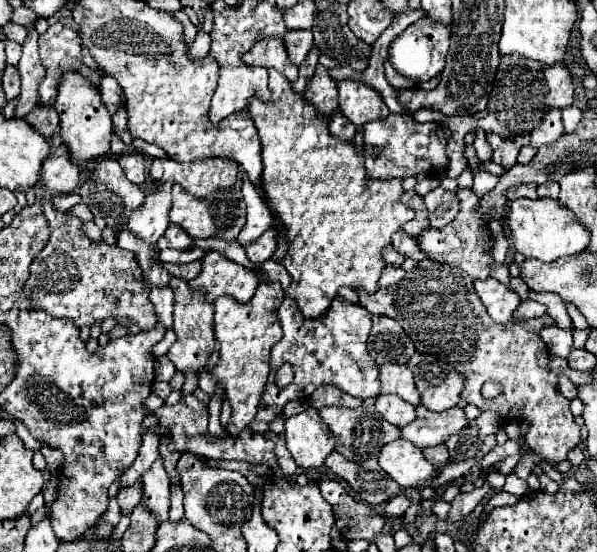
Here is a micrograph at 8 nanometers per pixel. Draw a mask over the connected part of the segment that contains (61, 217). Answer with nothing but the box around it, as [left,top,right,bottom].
[22,198,156,330]

